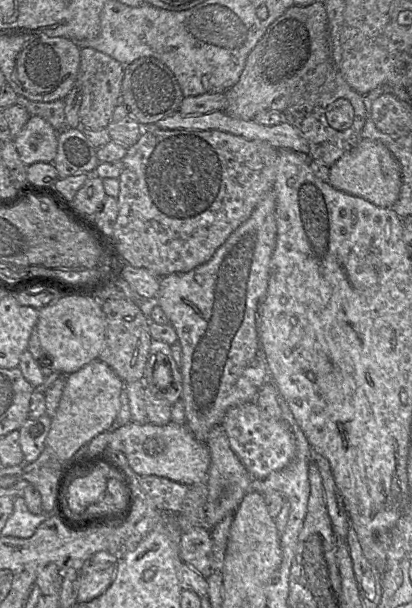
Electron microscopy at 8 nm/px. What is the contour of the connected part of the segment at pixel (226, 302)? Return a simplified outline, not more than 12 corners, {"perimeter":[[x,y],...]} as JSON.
{"perimeter":[[271,190],[207,262],[160,278],[185,424],[206,443],[268,380]]}

